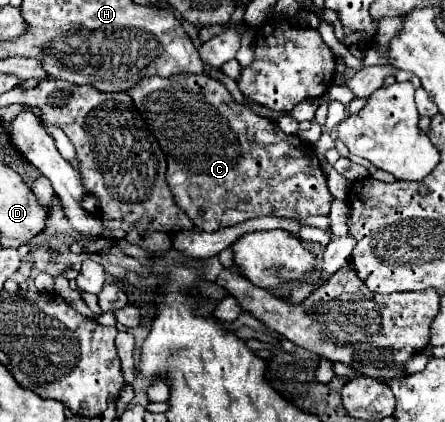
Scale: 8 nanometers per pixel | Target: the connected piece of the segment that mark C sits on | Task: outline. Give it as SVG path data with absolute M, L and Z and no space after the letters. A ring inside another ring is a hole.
M176 74L172 78L150 76L128 92L154 132L166 162L166 182L176 204L190 216L196 228L214 232L216 228L234 226L260 216L280 216L302 220L316 214L328 214L332 194L326 186L326 176L316 156L300 136L284 134L276 122L266 120L244 104L238 104L220 80L206 74Z

